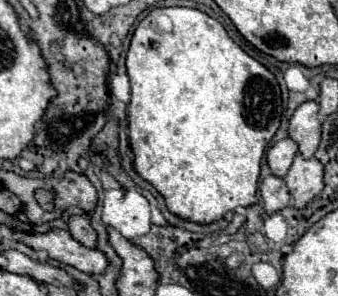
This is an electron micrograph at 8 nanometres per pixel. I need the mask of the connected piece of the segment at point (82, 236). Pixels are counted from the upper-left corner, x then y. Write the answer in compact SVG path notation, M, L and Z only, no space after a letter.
M88 214L72 216L68 226L70 226L72 236L74 236L78 242L82 242L82 244L88 246L88 248L94 248L94 246L96 246L96 230L92 228Z

